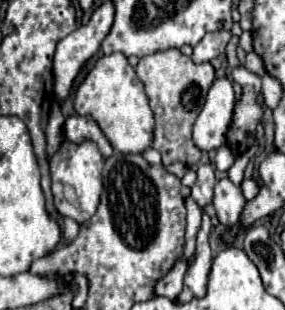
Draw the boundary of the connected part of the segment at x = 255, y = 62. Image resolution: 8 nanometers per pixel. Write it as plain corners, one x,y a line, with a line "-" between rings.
248,52
246,54
246,62
244,62
244,68
258,74
258,76
264,76
266,74
266,68
262,64
262,58
256,54
256,52

